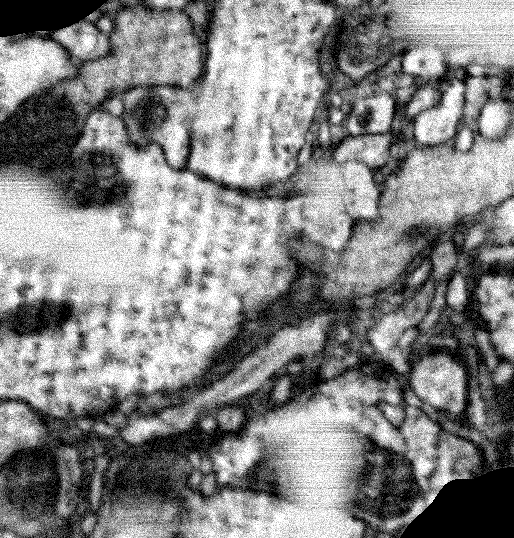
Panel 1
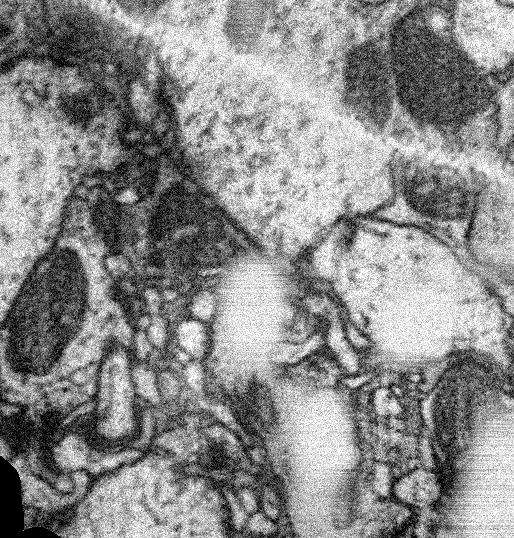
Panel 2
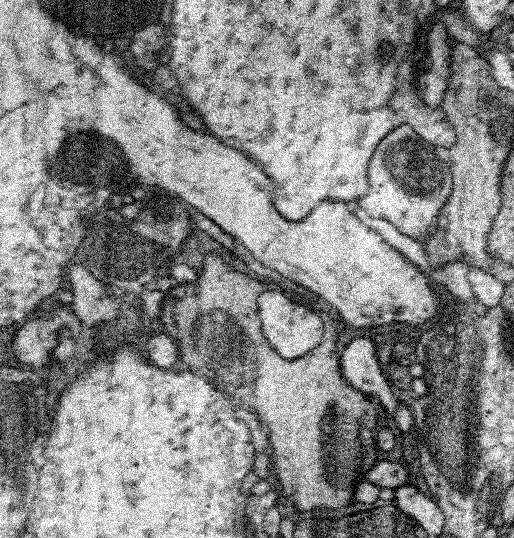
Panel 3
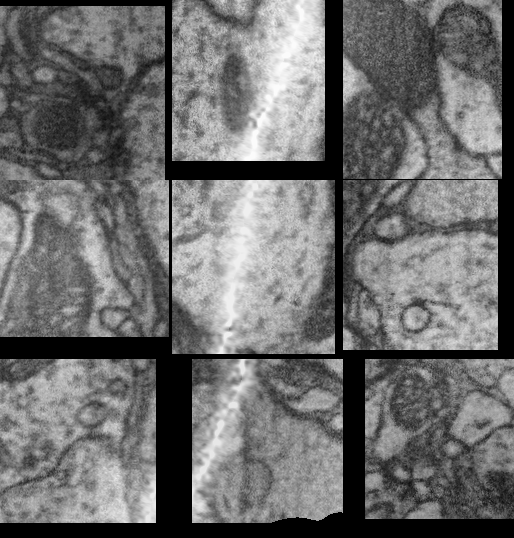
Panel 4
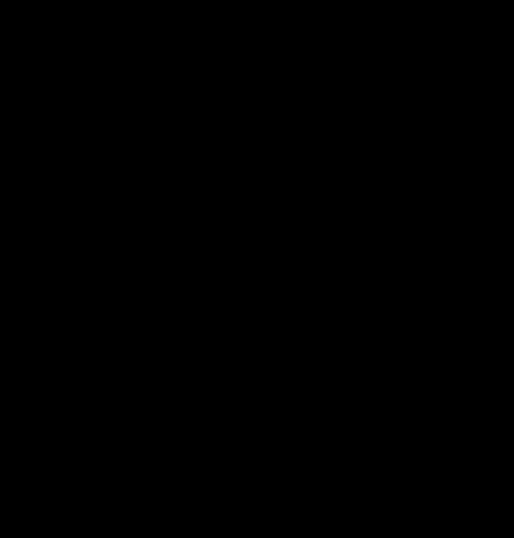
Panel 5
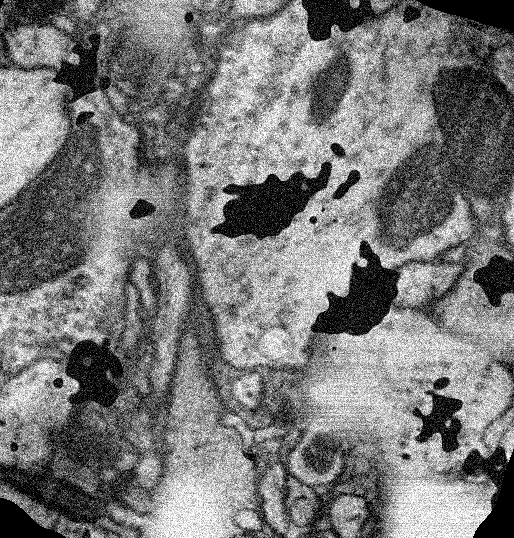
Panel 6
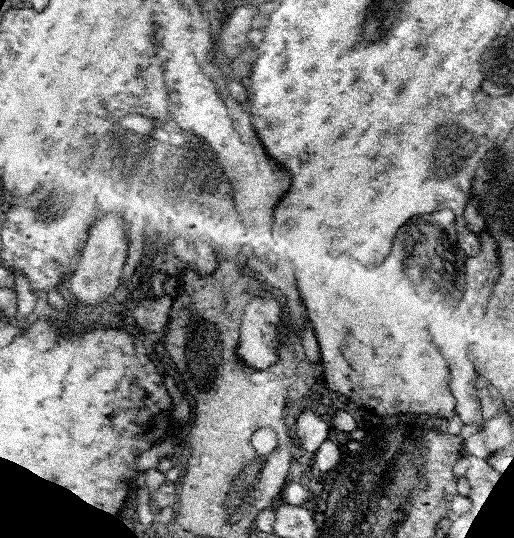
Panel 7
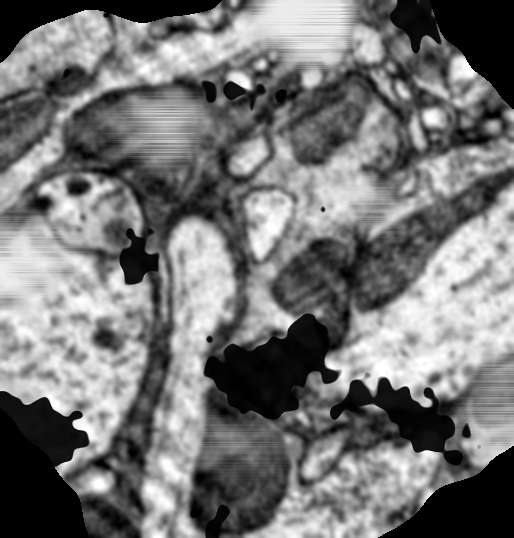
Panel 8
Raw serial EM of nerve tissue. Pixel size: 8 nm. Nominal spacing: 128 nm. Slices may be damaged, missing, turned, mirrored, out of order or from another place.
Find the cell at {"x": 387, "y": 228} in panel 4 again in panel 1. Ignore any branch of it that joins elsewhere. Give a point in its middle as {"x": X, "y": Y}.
{"x": 177, "y": 108}

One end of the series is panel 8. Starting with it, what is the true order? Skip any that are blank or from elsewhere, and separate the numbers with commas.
8, 3, 7, 2, 1, 6, 4

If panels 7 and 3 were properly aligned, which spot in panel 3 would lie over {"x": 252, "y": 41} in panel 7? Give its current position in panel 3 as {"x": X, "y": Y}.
{"x": 156, "y": 68}

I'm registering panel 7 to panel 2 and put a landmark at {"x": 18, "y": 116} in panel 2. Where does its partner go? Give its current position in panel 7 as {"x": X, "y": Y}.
{"x": 101, "y": 11}

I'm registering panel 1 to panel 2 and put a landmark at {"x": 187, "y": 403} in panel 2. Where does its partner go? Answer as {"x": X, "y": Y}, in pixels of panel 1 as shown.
{"x": 401, "y": 320}

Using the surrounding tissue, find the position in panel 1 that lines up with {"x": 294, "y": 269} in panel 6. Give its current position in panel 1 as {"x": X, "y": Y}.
{"x": 236, "y": 238}

